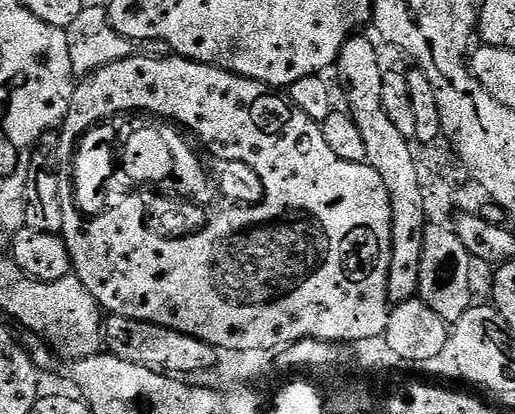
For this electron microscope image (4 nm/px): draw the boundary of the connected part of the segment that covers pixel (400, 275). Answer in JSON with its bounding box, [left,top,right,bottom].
[334,33,430,305]

